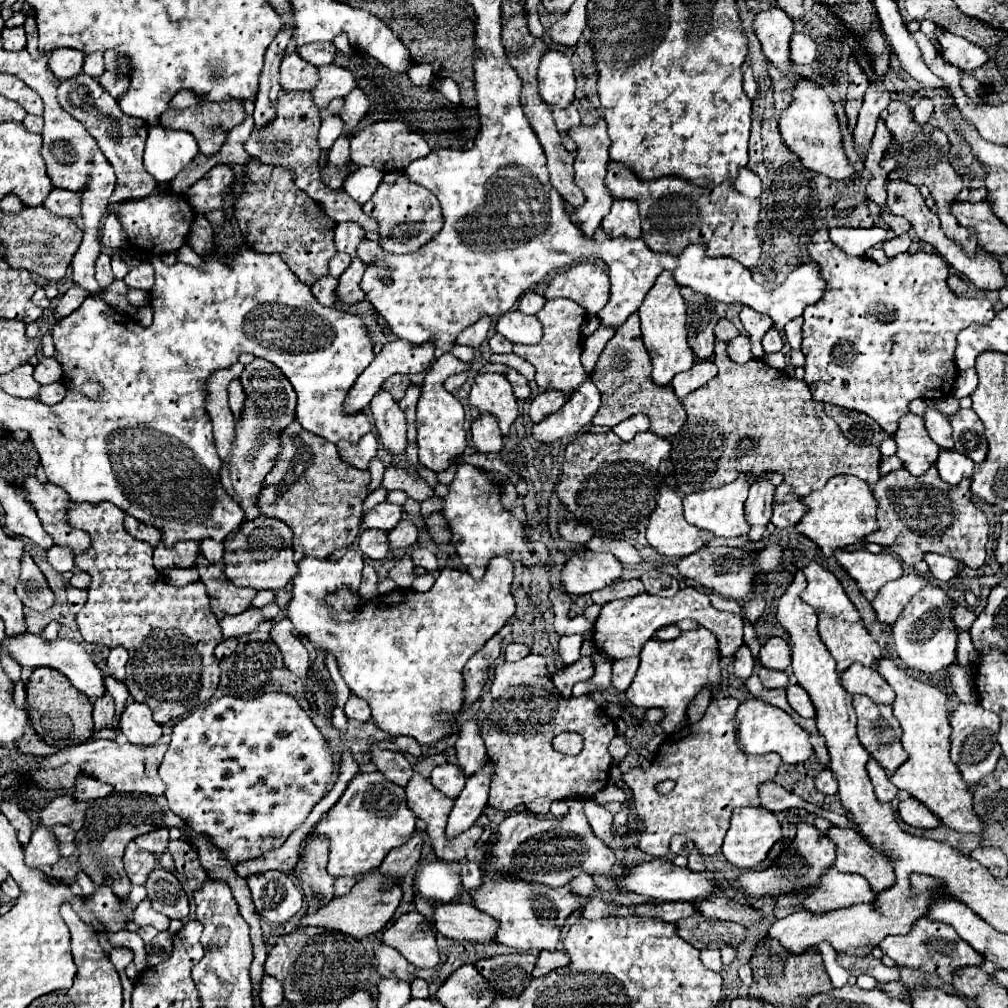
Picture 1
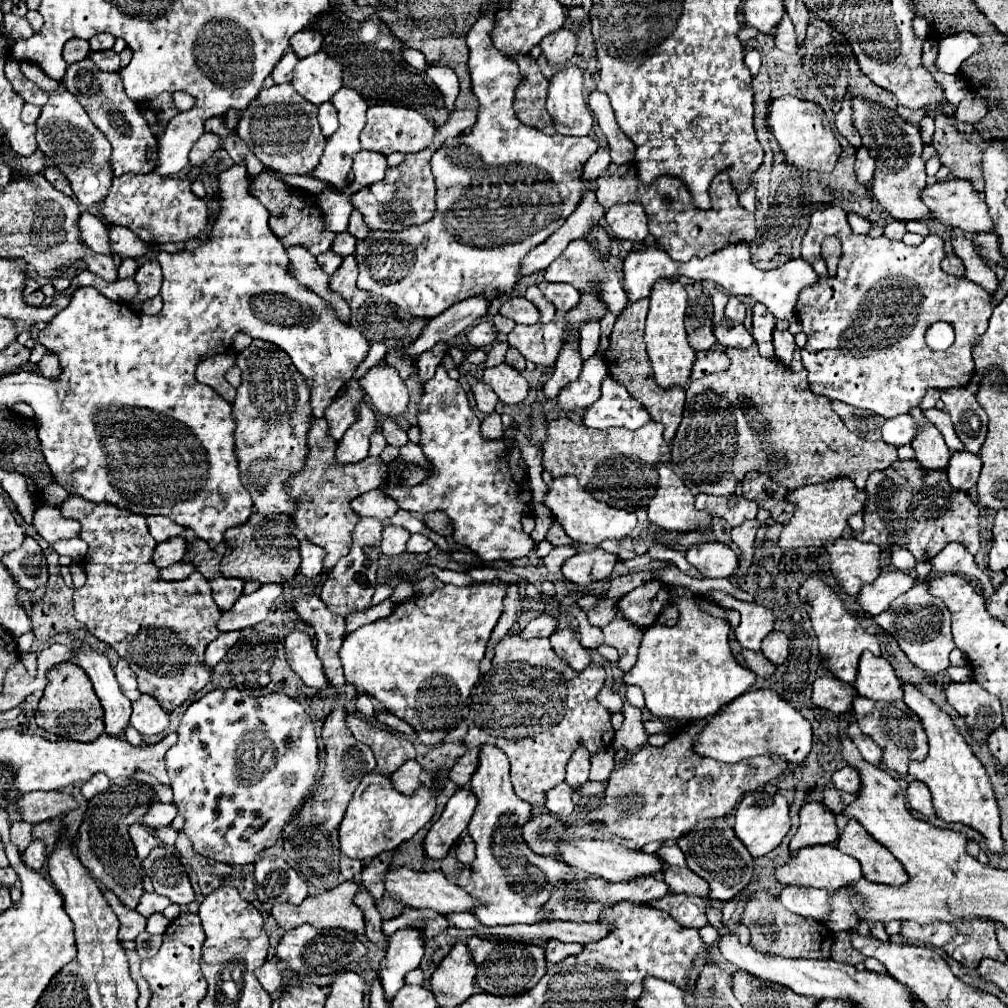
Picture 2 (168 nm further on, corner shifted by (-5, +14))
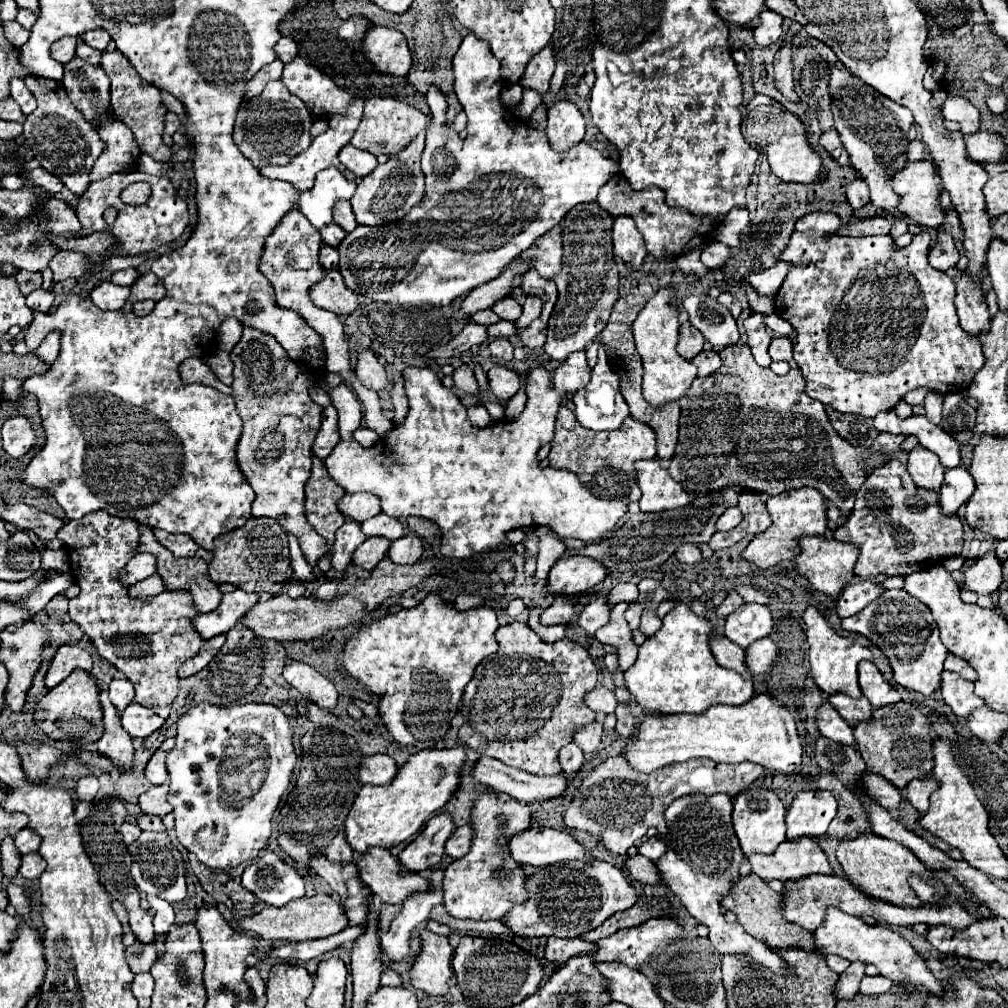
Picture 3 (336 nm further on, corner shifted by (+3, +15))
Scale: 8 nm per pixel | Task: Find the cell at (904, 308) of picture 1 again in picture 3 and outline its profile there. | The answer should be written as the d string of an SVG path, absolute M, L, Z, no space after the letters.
M811 212L801 216L795 222L793 234L787 242L787 246L783 248L783 252L777 256L777 260L789 262L793 268L787 272L777 296L775 296L775 312L785 318L793 328L795 328L795 338L793 338L793 360L797 362L797 366L801 368L803 376L805 376L805 392L813 398L823 402L825 406L835 408L837 412L843 414L853 414L853 416L865 416L865 418L873 418L879 412L887 412L893 410L897 406L897 402L903 400L903 396L909 390L915 390L919 386L929 388L933 392L939 394L949 394L949 392L963 392L969 388L973 376L979 372L979 368L985 364L985 356L981 350L981 344L977 338L971 338L969 334L963 332L963 328L959 326L957 320L957 312L955 312L955 284L953 280L943 274L941 270L935 270L929 260L929 246L931 246L931 238L927 232L921 232L917 236L913 236L911 244L907 248L895 248L893 238L887 236L865 236L865 238L851 238L851 236L839 236L837 228L841 226L841 220L837 214L833 212Z

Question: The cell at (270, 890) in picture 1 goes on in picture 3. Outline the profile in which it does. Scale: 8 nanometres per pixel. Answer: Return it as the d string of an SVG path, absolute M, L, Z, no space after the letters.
M265 852L243 872L243 886L269 906L285 906L305 896L303 876L277 852Z

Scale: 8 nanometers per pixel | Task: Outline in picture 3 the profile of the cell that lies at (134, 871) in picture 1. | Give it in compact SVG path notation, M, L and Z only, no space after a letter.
M123 822L123 824L121 824L121 834L123 834L123 842L125 842L125 844L131 844L131 842L137 840L137 836L141 834L141 828L137 828L137 824Z

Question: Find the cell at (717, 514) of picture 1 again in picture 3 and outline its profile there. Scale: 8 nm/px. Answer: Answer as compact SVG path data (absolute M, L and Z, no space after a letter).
M727 508L725 514L717 520L715 528L717 528L717 532L729 532L729 530L735 528L741 520L743 520L743 514L741 514L739 508Z

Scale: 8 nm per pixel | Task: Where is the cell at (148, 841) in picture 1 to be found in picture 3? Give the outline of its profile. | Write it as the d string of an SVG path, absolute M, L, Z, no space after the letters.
M163 784L163 786L151 786L145 794L139 796L141 812L145 812L145 814L157 814L157 816L169 814L171 812L171 804L167 802L167 792L169 792L167 784Z

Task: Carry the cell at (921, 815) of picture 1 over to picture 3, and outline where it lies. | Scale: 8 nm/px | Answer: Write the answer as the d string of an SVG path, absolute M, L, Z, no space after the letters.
M927 776L925 780L913 780L913 782L909 782L907 788L905 788L905 796L907 796L907 800L911 802L911 806L915 810L919 810L921 814L925 814L927 808L929 808L929 796L937 788L939 788L939 782L935 778L931 778L931 776Z

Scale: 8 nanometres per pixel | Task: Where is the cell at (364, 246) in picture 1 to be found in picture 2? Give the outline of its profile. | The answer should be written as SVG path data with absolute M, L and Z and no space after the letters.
M353 209L353 213L351 213L351 219L349 219L349 229L347 229L355 239L365 239L369 233L371 233L371 229L367 227L367 223L363 221L363 217L361 217L361 213L357 211L357 209Z

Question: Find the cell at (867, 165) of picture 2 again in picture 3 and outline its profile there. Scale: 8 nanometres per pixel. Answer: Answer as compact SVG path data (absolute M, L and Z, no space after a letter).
M853 180L847 186L847 202L853 210L861 210L865 204L869 204L869 188L865 188L865 182Z

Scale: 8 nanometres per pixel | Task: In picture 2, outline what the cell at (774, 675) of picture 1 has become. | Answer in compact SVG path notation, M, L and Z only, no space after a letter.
M743 649L741 655L745 657L747 667L755 675L759 675L759 677L771 677L775 673L775 669L777 669L777 665L771 663L771 661L767 661L767 657L761 651L747 651L747 649Z

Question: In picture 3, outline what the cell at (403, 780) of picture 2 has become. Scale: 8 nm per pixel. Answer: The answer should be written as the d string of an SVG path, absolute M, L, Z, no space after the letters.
M385 754L367 756L361 762L361 768L359 768L359 782L383 786L383 784L389 784L395 778L397 770L399 768L397 768L397 764L391 756L385 756Z

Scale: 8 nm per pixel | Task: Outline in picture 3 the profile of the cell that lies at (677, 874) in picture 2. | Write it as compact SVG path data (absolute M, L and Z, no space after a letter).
M637 854L633 858L627 858L625 868L641 884L663 884L663 880L661 880L661 876L657 872L655 862L651 862L649 858L645 858L641 854Z

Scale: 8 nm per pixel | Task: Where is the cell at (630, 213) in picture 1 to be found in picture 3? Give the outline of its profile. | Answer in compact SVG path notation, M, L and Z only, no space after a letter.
M617 216L613 224L613 246L615 256L621 258L625 264L639 268L647 256L647 248L643 236L637 232L637 226L629 216Z

